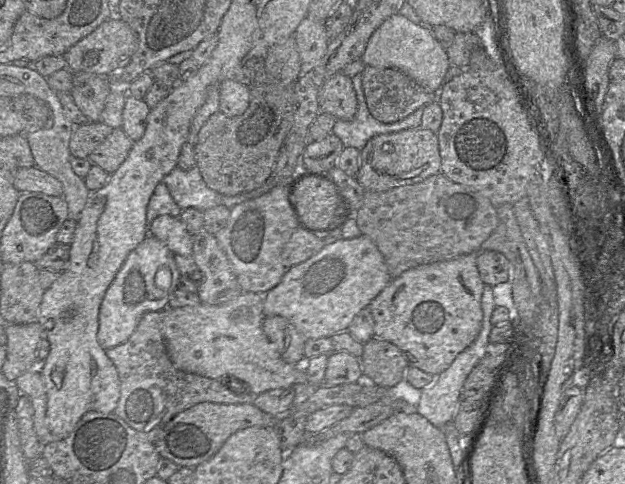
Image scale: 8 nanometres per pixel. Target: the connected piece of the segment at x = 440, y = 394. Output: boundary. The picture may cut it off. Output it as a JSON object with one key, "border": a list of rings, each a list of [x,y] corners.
{"border":[[[484,284],[481,299],[483,311],[482,328],[476,339],[456,356],[445,371],[439,374],[439,376],[435,376],[435,381],[431,386],[419,392],[411,392],[412,397],[417,399],[416,411],[438,428],[442,428],[447,423],[454,421],[460,407],[460,393],[464,382],[471,370],[481,361],[485,354],[486,347],[489,343],[489,334],[493,328],[491,316],[496,308],[492,287]]]}

